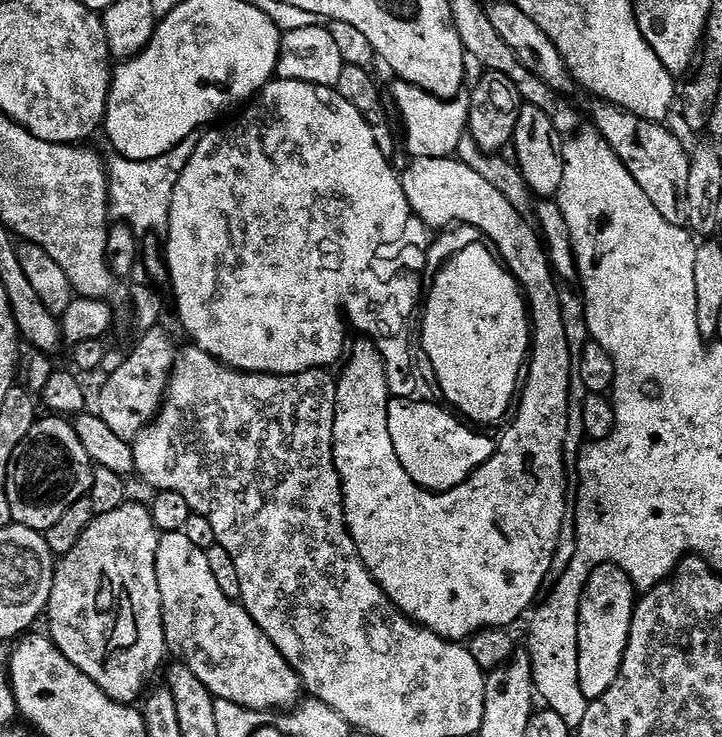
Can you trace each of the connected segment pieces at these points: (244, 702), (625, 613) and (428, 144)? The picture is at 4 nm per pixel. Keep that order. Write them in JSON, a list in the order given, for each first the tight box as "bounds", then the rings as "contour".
[{"bounds":[156,532,302,713],"contour":[[[165,532],[161,535],[160,545],[158,546],[158,554],[156,555],[156,569],[158,570],[158,590],[162,594],[162,614],[164,615],[164,637],[168,643],[167,651],[172,652],[173,657],[179,658],[198,678],[198,682],[202,682],[211,690],[216,700],[225,700],[226,702],[234,702],[243,708],[249,708],[252,712],[271,713],[272,708],[280,708],[276,710],[292,710],[302,700],[302,685],[300,676],[292,669],[290,662],[286,662],[286,658],[282,658],[282,654],[278,650],[278,646],[274,646],[274,642],[270,642],[270,638],[266,638],[266,634],[256,625],[254,618],[250,618],[250,614],[244,609],[243,604],[239,600],[232,600],[226,594],[222,594],[218,582],[214,578],[214,573],[210,571],[210,558],[205,549],[194,546],[194,542],[190,542],[190,538],[186,538],[184,532]]]},{"bounds":[578,564,638,701],"contour":[[[598,564],[592,569],[592,577],[584,587],[584,597],[580,600],[580,629],[578,630],[578,683],[582,694],[588,701],[602,698],[610,686],[614,686],[614,678],[618,678],[622,658],[626,654],[626,642],[630,638],[632,612],[636,608],[638,593],[633,588],[630,578],[617,564]]]},{"bounds":[392,79,469,160],"contour":[[[397,79],[395,83],[392,88],[392,100],[400,111],[401,122],[404,123],[402,144],[408,147],[409,157],[417,160],[422,158],[447,160],[455,157],[458,142],[468,132],[469,97],[461,94],[453,100],[443,100],[402,79]]]}]

